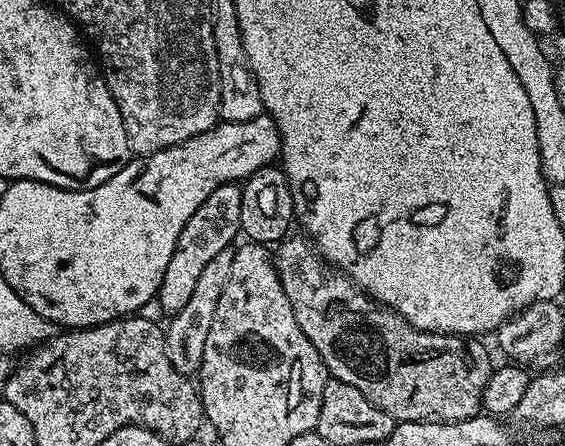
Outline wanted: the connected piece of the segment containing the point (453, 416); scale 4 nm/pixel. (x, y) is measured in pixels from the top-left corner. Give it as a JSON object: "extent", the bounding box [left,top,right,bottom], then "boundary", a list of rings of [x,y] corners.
{"extent":[274,233,494,423],"boundary":[[[292,233],[281,239],[275,248],[274,258],[276,260],[276,272],[282,281],[282,289],[286,289],[286,297],[290,301],[290,309],[294,309],[294,317],[298,321],[298,329],[302,329],[302,333],[306,333],[306,337],[314,345],[314,349],[318,349],[318,357],[324,362],[324,368],[327,369],[331,378],[338,381],[346,381],[346,385],[354,385],[354,389],[358,389],[358,393],[362,393],[370,402],[378,405],[378,409],[390,413],[392,419],[402,423],[453,423],[454,421],[473,419],[476,415],[481,414],[483,393],[486,389],[488,378],[493,373],[494,362],[492,363],[491,357],[488,356],[487,349],[480,344],[481,340],[479,338],[462,335],[443,335],[433,331],[420,331],[418,328],[412,327],[398,312],[391,311],[389,307],[379,303],[377,299],[372,299],[357,283],[348,278],[343,271],[329,266],[324,256],[316,250],[315,246],[303,234],[297,233],[295,235],[295,233]]]}

